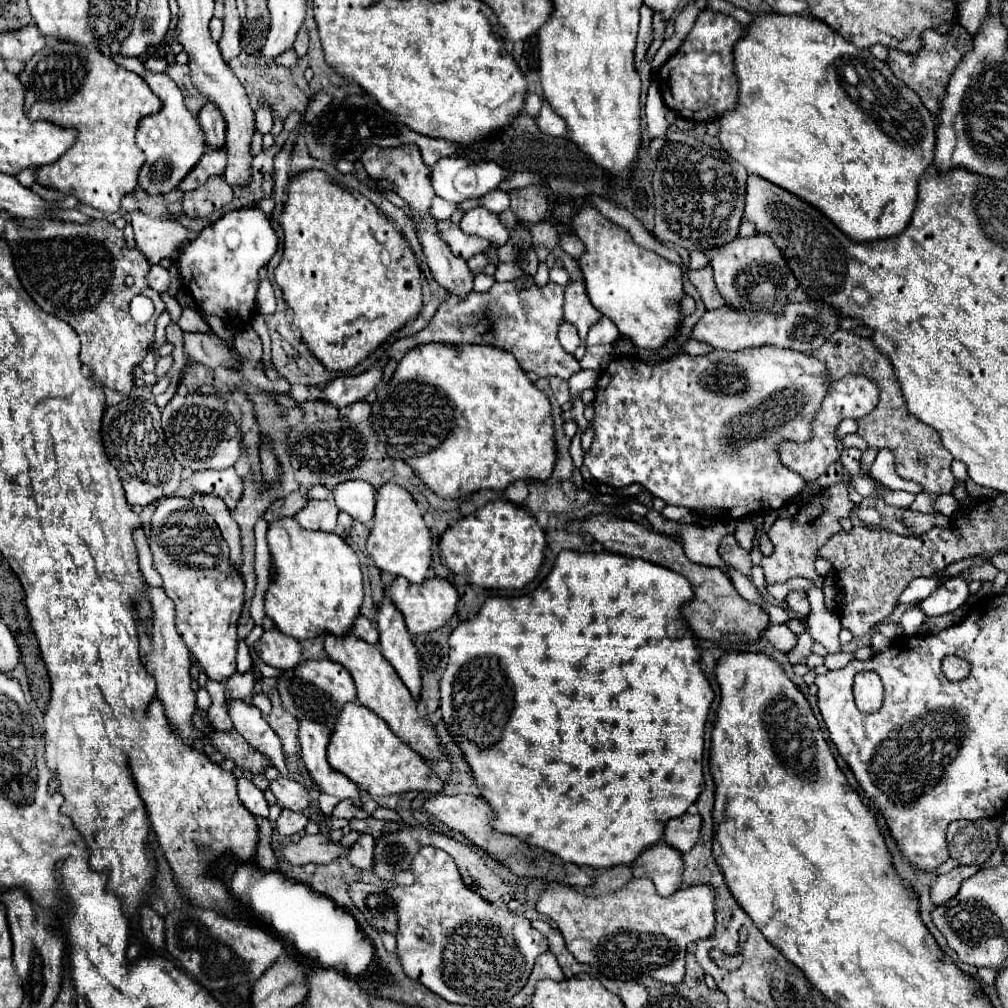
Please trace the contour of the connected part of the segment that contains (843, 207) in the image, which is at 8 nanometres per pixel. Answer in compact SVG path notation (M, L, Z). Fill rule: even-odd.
M757 14L753 20L745 26L743 36L735 42L733 50L735 60L735 74L739 80L739 96L733 110L725 112L719 122L719 142L729 152L731 158L735 158L739 164L747 168L749 174L757 174L791 194L797 194L799 198L813 204L817 210L821 210L833 224L837 224L843 234L853 238L855 242L869 242L879 238L897 236L911 220L915 202L917 202L917 182L919 176L933 164L933 148L935 148L935 120L927 112L927 108L921 104L919 96L905 86L899 78L895 78L889 70L889 66L881 60L877 60L867 48L855 48L849 44L841 34L837 34L833 28L829 28L823 20L805 16L805 14Z

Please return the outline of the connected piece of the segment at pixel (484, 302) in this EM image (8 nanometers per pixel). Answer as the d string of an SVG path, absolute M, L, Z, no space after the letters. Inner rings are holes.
M521 276L523 280L523 288L517 286L517 282L495 282L491 286L491 290L487 292L471 292L465 300L455 298L455 294L447 294L445 302L439 306L439 310L435 312L433 320L427 324L427 328L423 328L419 334L405 337L397 340L387 351L387 355L399 362L411 348L417 344L428 344L431 342L443 342L443 344L491 344L495 348L503 348L507 352L511 352L519 366L523 368L523 372L527 374L535 374L535 376L559 376L563 380L569 380L571 374L579 372L579 362L575 360L575 356L567 354L561 344L559 344L559 326L563 324L563 286L549 282L547 286L537 286L535 280L531 276Z

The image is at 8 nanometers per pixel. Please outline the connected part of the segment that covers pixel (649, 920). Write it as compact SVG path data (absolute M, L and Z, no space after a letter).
M631 878L619 890L599 896L585 896L565 884L547 884L539 892L535 908L555 922L577 962L591 964L603 976L625 982L645 976L667 984L681 982L687 944L707 938L715 930L713 888L685 886L663 898L645 878Z

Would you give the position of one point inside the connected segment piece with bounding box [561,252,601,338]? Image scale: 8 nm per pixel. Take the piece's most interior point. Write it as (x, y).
(578, 311)

